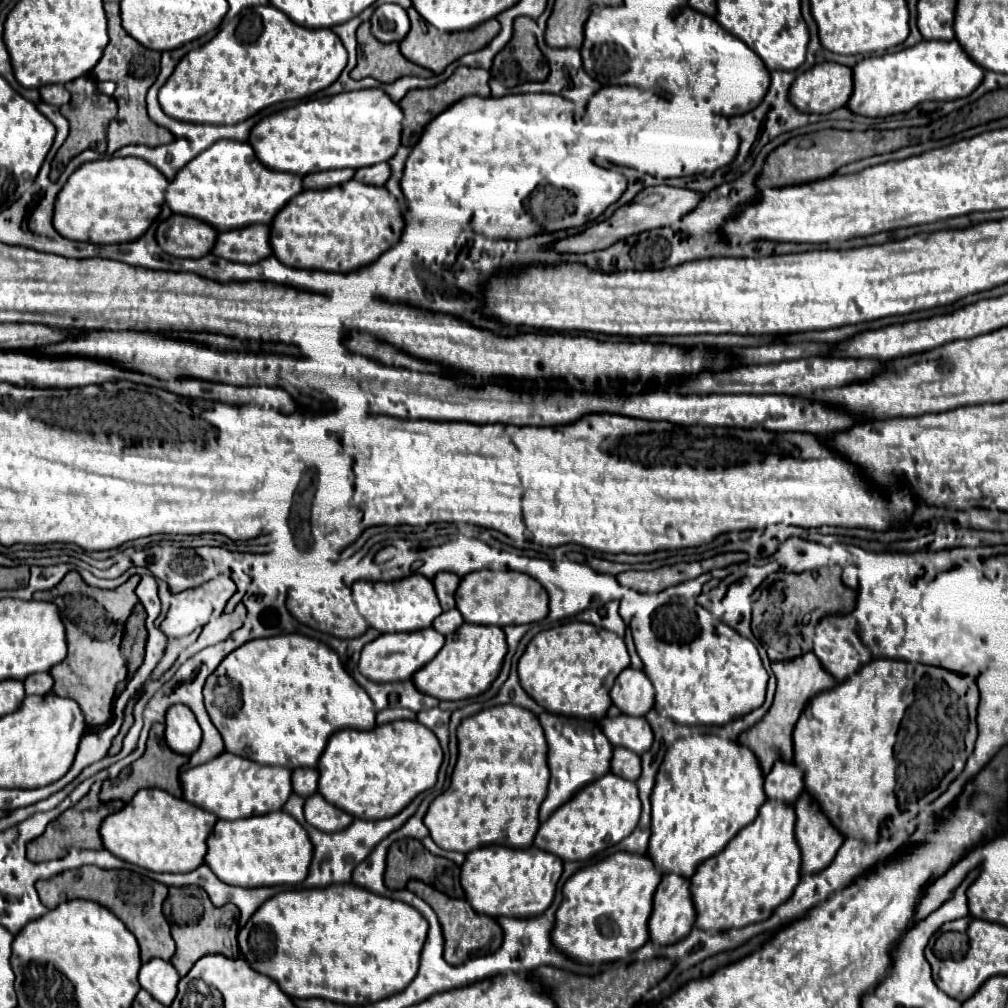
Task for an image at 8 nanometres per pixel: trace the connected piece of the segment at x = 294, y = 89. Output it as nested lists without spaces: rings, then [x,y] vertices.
[[[271,5],[253,7],[239,13],[207,45],[189,51],[177,63],[167,83],[159,89],[159,103],[169,117],[179,121],[233,125],[245,121],[247,117],[273,103],[303,99],[329,87],[337,81],[345,65],[347,51],[341,39],[331,29],[305,29],[287,19],[287,15]]]

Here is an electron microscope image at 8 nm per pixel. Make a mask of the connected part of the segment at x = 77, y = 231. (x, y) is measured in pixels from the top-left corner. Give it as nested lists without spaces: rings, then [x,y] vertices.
[[[117,157],[83,163],[67,179],[65,187],[55,199],[53,227],[71,241],[113,245],[141,237],[165,203],[165,189],[169,181],[143,159]]]

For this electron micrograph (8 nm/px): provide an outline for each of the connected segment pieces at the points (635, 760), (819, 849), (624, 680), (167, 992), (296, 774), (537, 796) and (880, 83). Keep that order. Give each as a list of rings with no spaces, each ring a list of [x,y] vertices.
[[[617,747],[615,753],[613,753],[613,759],[611,759],[611,773],[623,777],[623,779],[631,779],[631,781],[637,781],[639,775],[641,775],[641,759],[639,755],[623,749],[623,747]]]
[[[803,791],[793,807],[797,813],[795,839],[801,849],[801,875],[819,873],[829,867],[843,837],[831,827],[827,817],[823,817],[823,811],[811,801],[809,793]]]
[[[627,667],[615,679],[615,685],[611,689],[613,705],[621,713],[633,715],[633,717],[647,715],[647,711],[653,709],[653,697],[655,697],[655,691],[651,681],[645,677],[641,669],[633,669],[633,667]]]
[[[151,959],[141,967],[139,983],[147,993],[151,993],[151,997],[159,999],[159,1003],[169,1007],[177,995],[179,973],[169,961]]]
[[[317,769],[293,771],[291,779],[293,779],[293,791],[297,795],[309,797],[309,795],[317,793],[317,787],[319,787],[319,773],[317,773]]]
[[[497,705],[473,717],[467,717],[459,729],[459,757],[451,775],[451,787],[441,793],[427,809],[425,825],[433,841],[447,851],[469,853],[483,845],[505,847],[531,847],[535,831],[539,829],[539,805],[547,795],[549,767],[547,767],[547,741],[539,719],[523,709],[511,705]]]
[[[919,41],[917,45],[891,53],[885,57],[863,59],[853,67],[853,93],[847,101],[847,109],[865,117],[885,117],[893,113],[905,113],[923,101],[953,101],[971,95],[983,79],[983,69],[975,65],[957,41]]]

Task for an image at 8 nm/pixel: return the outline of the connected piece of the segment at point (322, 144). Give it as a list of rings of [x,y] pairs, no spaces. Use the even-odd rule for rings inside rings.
[[[381,89],[345,91],[265,117],[251,129],[247,143],[271,171],[307,175],[327,169],[359,169],[389,161],[395,155],[401,139],[401,119],[399,105]]]

